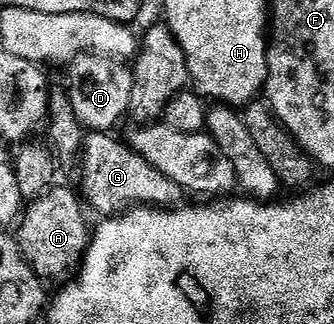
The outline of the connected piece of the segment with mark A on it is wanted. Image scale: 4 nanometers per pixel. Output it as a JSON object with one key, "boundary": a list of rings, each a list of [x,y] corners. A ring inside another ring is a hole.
{"boundary":[[[54,186],[25,209],[16,237],[22,254],[39,277],[46,280],[56,278],[66,273],[70,266],[79,265],[85,257],[92,232],[81,205],[81,197],[75,189],[72,191],[68,186]]]}

